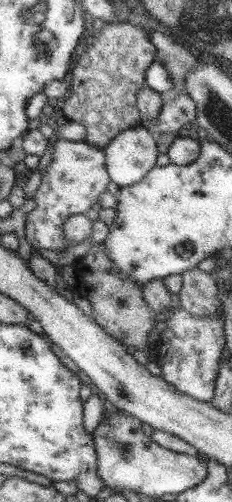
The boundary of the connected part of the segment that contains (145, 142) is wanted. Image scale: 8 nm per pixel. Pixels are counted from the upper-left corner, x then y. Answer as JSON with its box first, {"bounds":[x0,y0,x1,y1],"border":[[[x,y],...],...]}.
{"bounds":[104,126,159,188],"border":[[[140,126],[121,131],[104,148],[110,181],[121,188],[138,184],[159,158],[153,132]]]}

